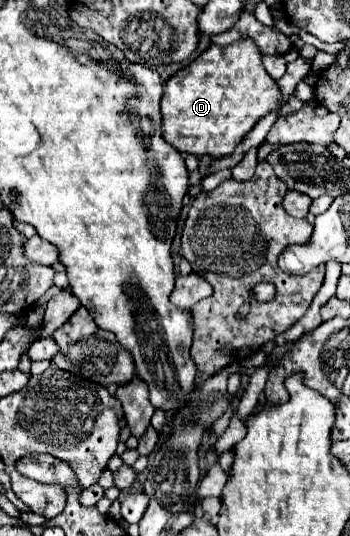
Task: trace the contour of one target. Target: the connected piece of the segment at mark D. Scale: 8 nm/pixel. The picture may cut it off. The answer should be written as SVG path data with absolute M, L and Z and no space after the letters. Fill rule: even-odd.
M240 39L228 47L210 45L200 57L196 57L188 67L180 69L174 77L170 77L164 85L164 95L160 103L162 113L162 131L164 141L172 143L176 151L190 153L190 155L210 155L212 159L220 159L230 155L242 137L272 109L280 107L282 91L272 77L268 77L262 55L256 49L252 39Z

